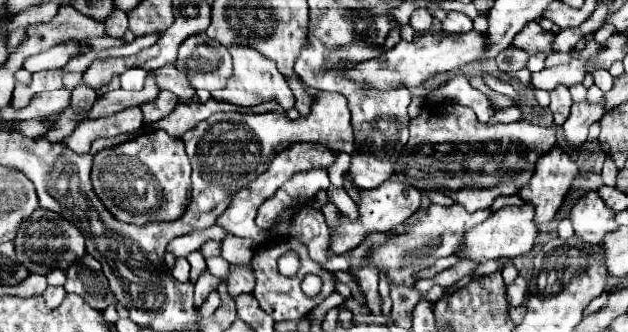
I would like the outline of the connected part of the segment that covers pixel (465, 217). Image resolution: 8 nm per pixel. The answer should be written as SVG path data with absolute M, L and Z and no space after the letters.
M454 202L452 206L440 206L440 204L430 204L428 206L428 214L418 220L414 226L410 228L400 228L400 232L396 236L388 236L386 244L380 246L380 250L372 250L372 262L384 270L394 282L410 286L414 282L412 274L418 270L424 270L428 266L432 266L438 258L442 256L450 256L456 254L458 248L462 248L464 244L464 234L484 222L486 218L490 218L494 214L492 208L484 208L484 210L476 210L474 214L468 212L462 204Z

